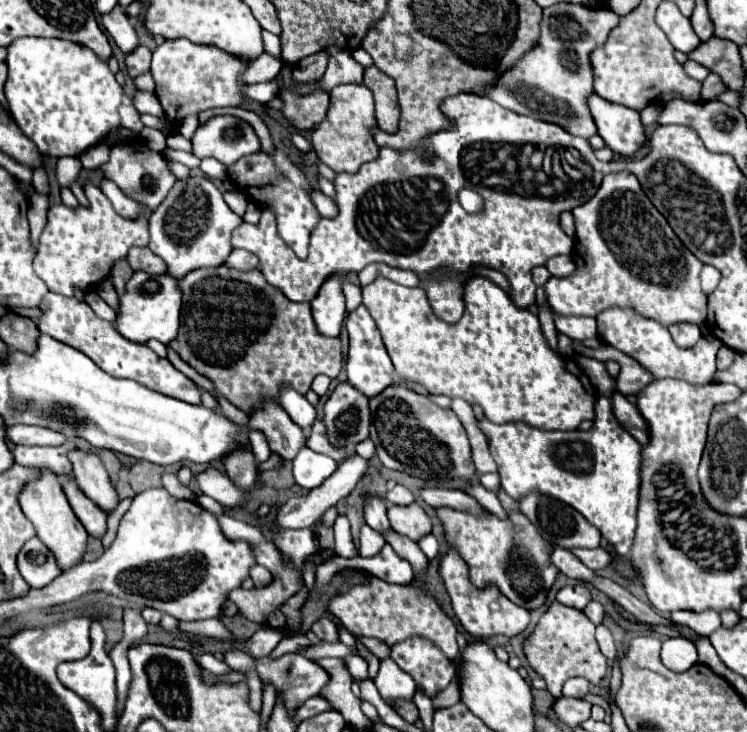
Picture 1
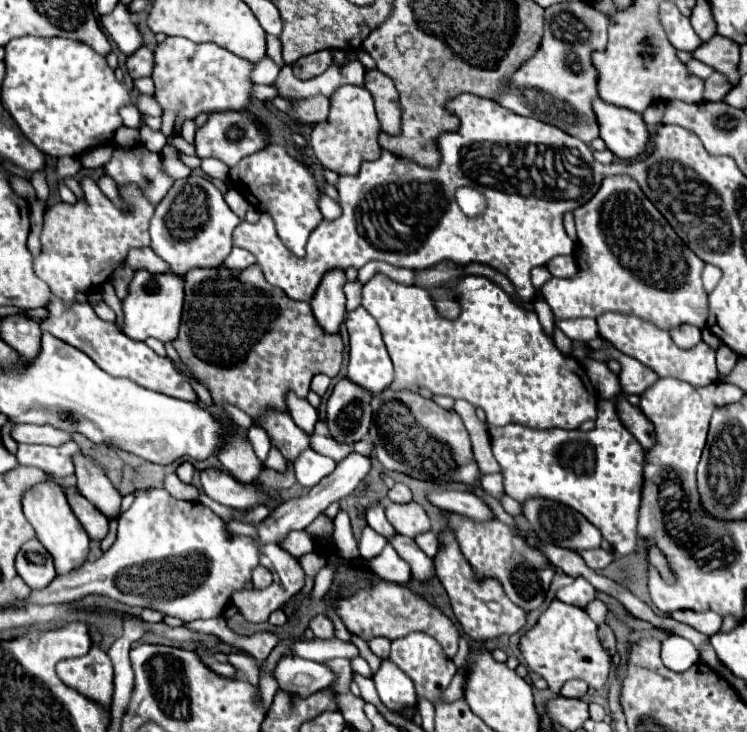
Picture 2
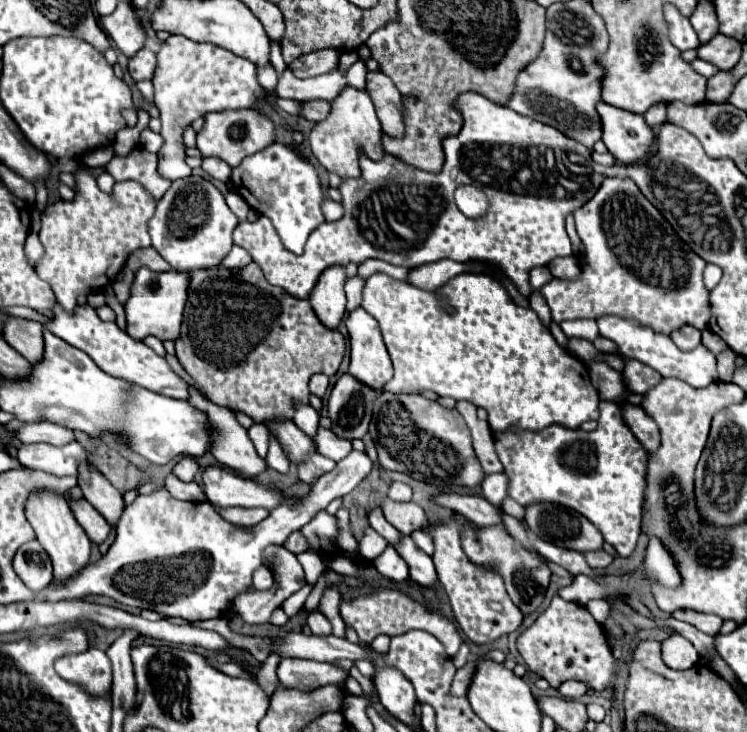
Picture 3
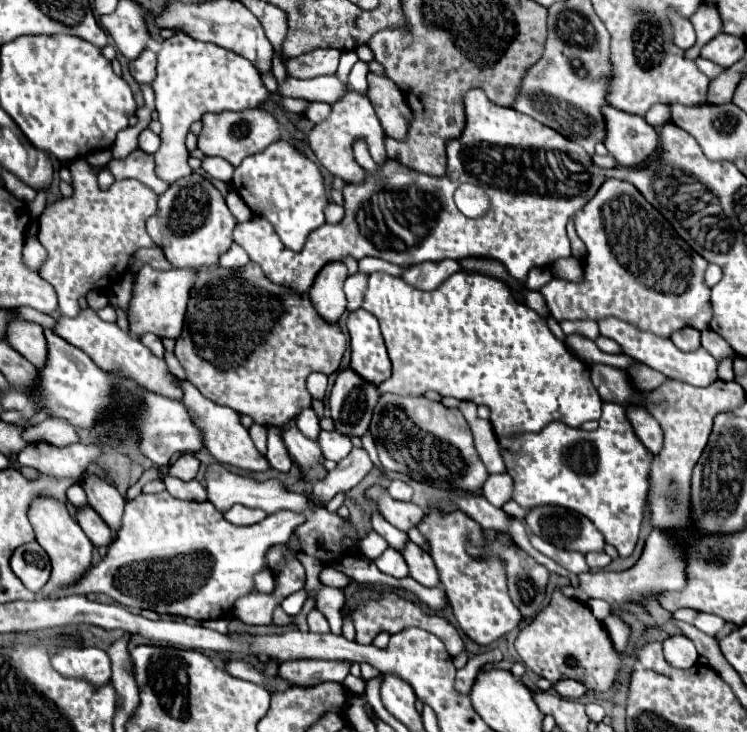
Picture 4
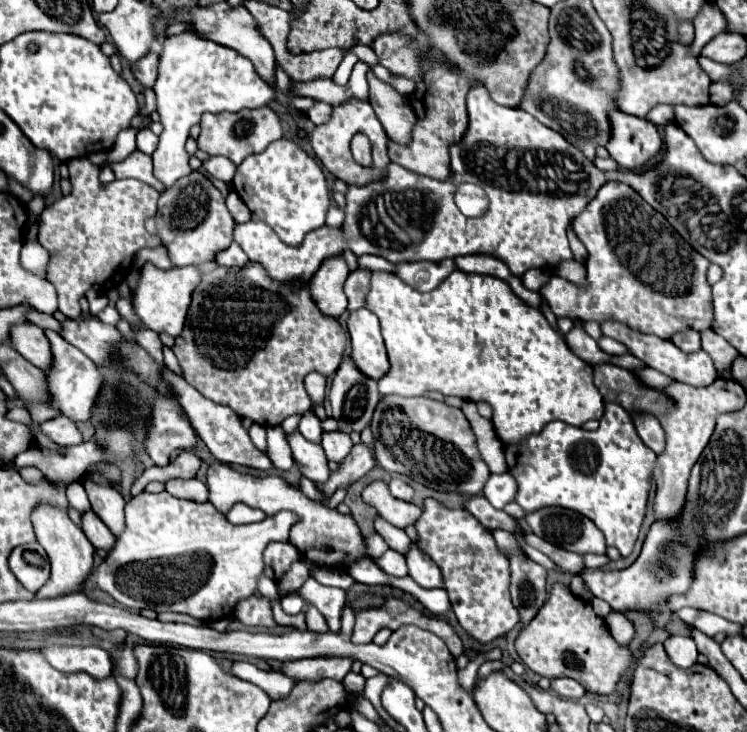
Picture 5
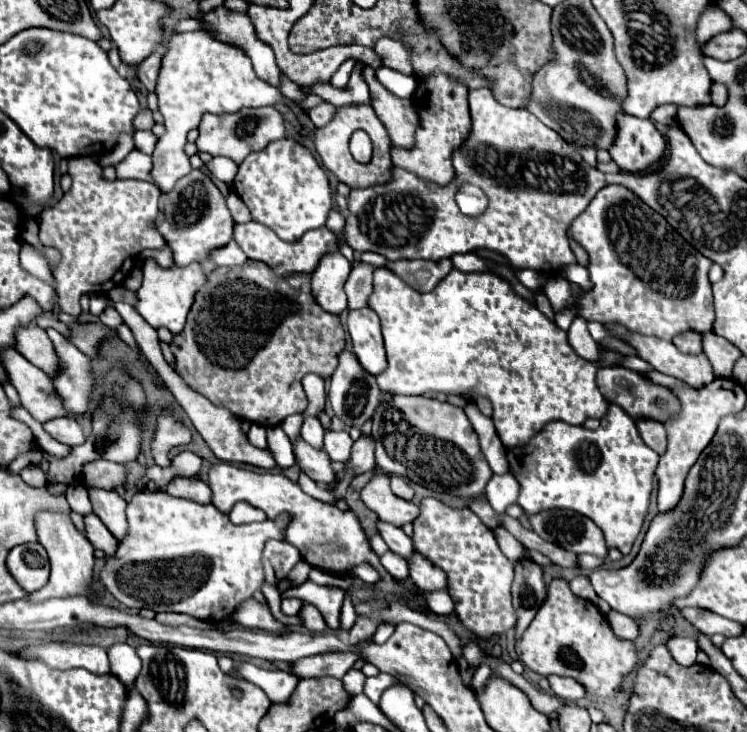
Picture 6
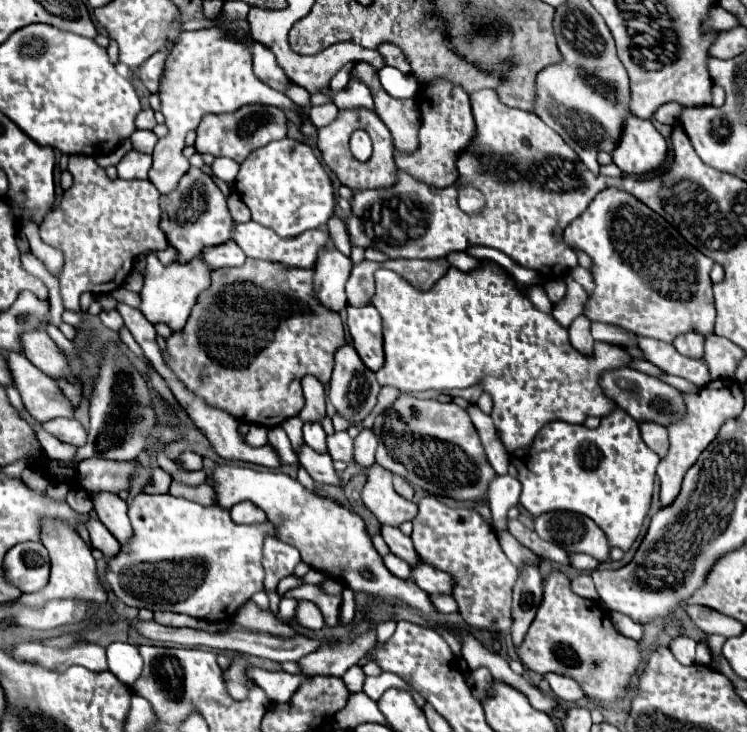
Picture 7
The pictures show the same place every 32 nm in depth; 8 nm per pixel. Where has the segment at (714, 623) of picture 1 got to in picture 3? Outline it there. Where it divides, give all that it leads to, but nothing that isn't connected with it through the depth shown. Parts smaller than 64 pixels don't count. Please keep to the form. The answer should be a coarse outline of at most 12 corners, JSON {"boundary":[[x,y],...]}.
{"boundary":[[676,610],[676,620],[716,636],[722,618],[696,610]]}

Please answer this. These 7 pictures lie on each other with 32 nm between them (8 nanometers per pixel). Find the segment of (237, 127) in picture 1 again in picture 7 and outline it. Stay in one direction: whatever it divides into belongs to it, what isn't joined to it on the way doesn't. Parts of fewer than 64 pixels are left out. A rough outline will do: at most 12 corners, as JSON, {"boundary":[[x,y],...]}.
{"boundary":[[278,106],[206,114],[196,152],[236,162],[288,136]]}

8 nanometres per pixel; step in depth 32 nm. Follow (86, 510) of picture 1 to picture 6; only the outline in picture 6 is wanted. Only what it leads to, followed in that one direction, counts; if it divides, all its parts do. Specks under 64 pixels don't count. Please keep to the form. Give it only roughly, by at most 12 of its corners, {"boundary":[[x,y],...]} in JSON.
{"boundary":[[84,516],[88,540],[110,558],[118,540],[96,518]]}

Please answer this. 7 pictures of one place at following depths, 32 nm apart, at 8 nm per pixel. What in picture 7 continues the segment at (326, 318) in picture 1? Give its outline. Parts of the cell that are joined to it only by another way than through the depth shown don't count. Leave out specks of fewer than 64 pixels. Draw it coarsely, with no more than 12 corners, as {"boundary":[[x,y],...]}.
{"boundary":[[326,246],[318,252],[314,290],[320,302],[340,312],[352,260]]}

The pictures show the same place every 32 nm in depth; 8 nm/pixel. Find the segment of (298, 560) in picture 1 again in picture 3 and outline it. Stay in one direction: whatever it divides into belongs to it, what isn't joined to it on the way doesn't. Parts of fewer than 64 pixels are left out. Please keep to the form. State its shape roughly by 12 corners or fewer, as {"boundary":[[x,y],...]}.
{"boundary":[[292,532],[284,542],[292,554],[306,550],[306,540],[300,532]]}

